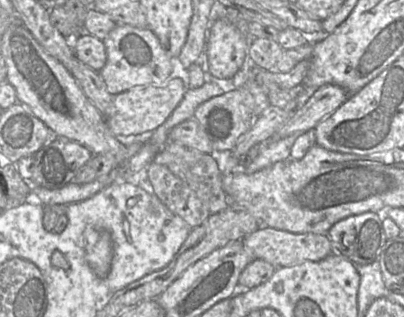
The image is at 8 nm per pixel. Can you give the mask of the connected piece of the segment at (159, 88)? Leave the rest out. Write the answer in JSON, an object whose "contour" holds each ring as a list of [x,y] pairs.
{"contour":[[[169,78],[163,85],[136,86],[117,94],[112,99],[110,116],[106,118],[107,125],[117,137],[153,132],[171,115],[183,99],[186,90],[180,78]]]}

